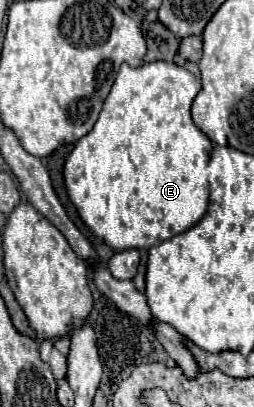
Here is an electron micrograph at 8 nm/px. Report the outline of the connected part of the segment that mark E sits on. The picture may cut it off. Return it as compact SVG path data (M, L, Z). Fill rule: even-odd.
M155 60L155 62L149 62L149 64L137 66L137 68L131 68L129 64L123 62L121 68L119 68L119 72L117 72L117 78L115 78L115 84L113 84L111 92L109 92L109 96L103 102L103 110L101 110L101 114L99 114L93 130L75 144L73 152L65 160L63 176L65 176L65 186L67 186L67 192L69 192L71 202L75 204L81 220L93 230L93 234L99 236L113 250L125 250L125 248L137 248L137 250L143 250L145 248L145 250L149 250L151 246L157 246L163 240L169 240L175 234L181 234L181 232L189 230L205 214L205 208L209 206L209 192L207 192L207 184L205 184L203 172L205 172L205 166L209 162L209 154L211 154L213 144L211 144L211 140L191 120L189 108L191 108L193 98L199 94L199 90L201 90L201 82L189 70L185 70L183 66L177 66L175 62Z

